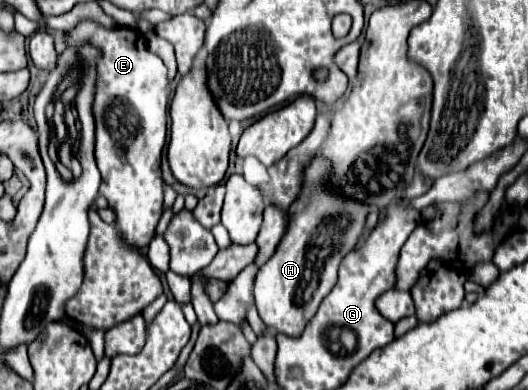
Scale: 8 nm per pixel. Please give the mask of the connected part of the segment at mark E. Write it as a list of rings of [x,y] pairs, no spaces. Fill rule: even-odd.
[[[82,20],[72,30],[64,34],[64,42],[68,48],[80,50],[90,44],[100,50],[100,58],[96,60],[96,84],[94,84],[94,104],[92,116],[96,122],[96,164],[102,174],[102,196],[110,202],[110,208],[116,212],[116,226],[124,234],[124,240],[134,248],[144,248],[154,236],[156,224],[162,216],[162,172],[160,172],[160,156],[166,142],[166,120],[168,120],[168,76],[164,62],[148,50],[146,38],[126,26],[106,28],[94,20]]]

